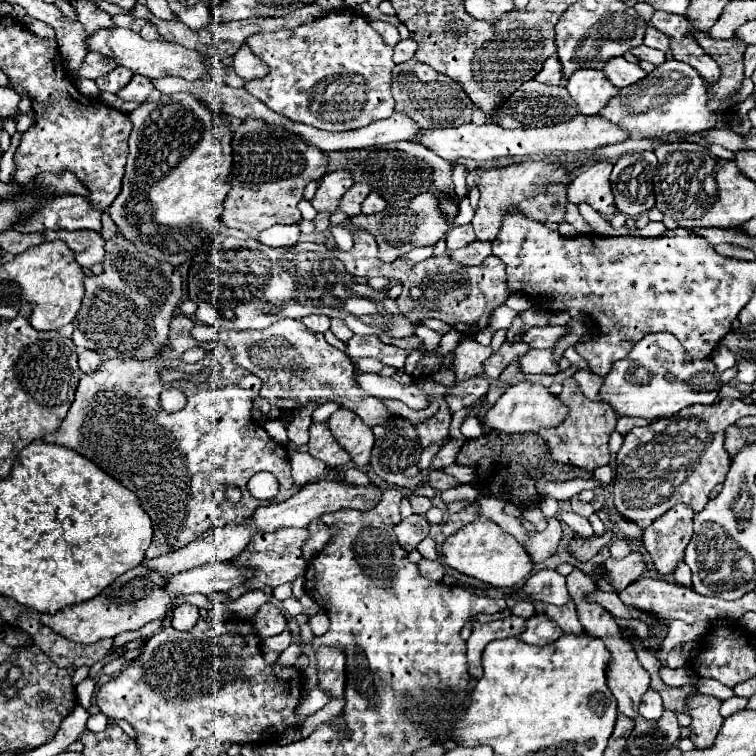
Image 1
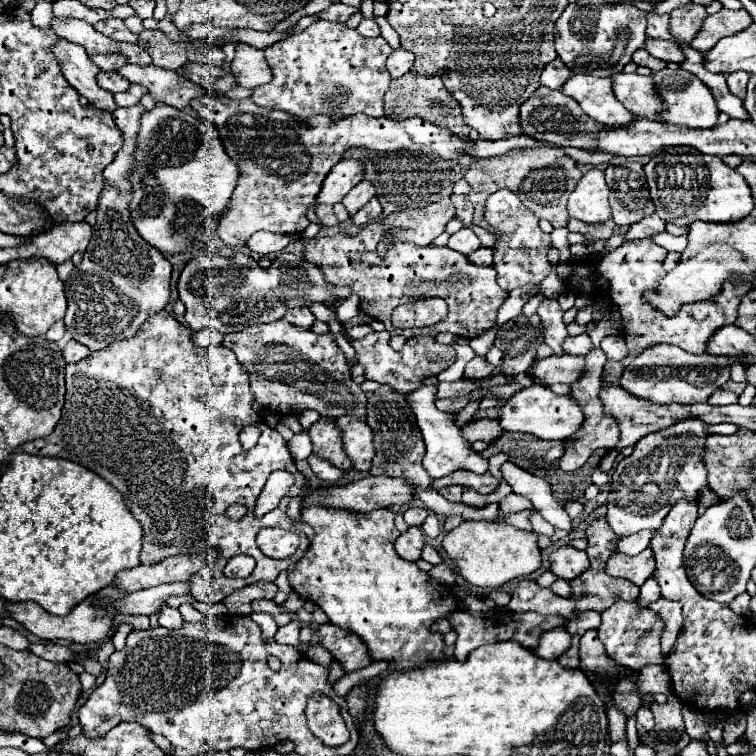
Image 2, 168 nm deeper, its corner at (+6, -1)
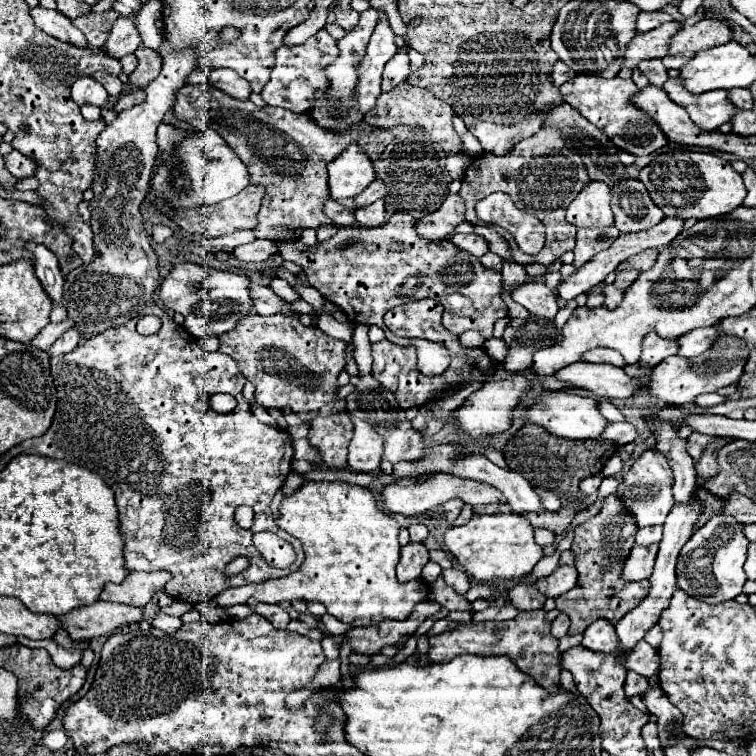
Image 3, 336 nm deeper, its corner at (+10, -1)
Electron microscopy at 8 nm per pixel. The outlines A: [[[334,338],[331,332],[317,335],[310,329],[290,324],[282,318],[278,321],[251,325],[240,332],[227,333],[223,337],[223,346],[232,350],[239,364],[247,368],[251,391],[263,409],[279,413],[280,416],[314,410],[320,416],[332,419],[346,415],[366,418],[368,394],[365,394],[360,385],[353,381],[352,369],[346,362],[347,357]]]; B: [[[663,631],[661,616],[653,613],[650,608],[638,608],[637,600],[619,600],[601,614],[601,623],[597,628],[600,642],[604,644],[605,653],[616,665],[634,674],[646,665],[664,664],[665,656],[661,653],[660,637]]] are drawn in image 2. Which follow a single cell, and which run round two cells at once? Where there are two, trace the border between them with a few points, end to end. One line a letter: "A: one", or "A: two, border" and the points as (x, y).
A: one
B: one

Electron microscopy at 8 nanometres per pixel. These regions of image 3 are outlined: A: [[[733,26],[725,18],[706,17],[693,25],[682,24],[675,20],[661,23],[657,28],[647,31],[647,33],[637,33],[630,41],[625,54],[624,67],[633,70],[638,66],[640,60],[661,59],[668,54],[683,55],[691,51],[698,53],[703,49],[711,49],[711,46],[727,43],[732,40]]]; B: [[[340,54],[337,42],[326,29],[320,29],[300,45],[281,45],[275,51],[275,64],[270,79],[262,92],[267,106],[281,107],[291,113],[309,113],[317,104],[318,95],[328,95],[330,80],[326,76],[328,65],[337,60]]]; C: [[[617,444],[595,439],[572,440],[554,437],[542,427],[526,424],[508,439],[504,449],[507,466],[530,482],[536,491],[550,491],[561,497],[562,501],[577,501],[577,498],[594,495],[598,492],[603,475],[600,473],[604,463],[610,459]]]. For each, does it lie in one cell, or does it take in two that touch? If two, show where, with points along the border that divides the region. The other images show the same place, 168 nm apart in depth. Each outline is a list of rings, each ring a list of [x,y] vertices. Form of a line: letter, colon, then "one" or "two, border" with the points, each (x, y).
A: two, border (682, 24), (669, 43), (669, 53)
B: one
C: two, border (600, 474), (585, 477), (579, 483), (580, 495)

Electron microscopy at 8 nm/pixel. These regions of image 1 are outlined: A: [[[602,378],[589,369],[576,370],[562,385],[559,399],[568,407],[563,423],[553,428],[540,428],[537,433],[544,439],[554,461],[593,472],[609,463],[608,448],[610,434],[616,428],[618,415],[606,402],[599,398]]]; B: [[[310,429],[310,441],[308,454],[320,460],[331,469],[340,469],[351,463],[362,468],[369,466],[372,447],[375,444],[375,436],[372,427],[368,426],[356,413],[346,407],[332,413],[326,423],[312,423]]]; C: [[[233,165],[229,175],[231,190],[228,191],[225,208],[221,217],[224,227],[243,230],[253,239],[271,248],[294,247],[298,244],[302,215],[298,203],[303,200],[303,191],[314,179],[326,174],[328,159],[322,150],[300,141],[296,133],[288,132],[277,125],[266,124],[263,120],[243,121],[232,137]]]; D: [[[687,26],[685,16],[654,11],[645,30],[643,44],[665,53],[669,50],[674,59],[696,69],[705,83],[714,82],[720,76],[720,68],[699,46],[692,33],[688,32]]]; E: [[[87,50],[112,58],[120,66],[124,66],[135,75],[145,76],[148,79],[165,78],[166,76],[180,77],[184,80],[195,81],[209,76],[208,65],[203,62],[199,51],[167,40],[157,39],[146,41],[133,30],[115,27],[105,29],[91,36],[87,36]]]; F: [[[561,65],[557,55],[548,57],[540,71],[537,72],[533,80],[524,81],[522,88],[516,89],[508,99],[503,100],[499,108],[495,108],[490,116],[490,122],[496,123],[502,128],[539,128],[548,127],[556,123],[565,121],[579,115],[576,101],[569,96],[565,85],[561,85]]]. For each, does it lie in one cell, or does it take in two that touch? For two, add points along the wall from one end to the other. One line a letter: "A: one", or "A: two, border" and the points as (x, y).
A: two, border (571, 376), (576, 386), (590, 400), (600, 401)
B: two, border (324, 423), (334, 439), (350, 456), (352, 463)
C: two, border (298, 223), (275, 223), (264, 229), (257, 236), (257, 239)
D: two, border (649, 25), (652, 25), (664, 34), (668, 40), (669, 49)
E: one
F: two, border (533, 79), (545, 84), (560, 85)

